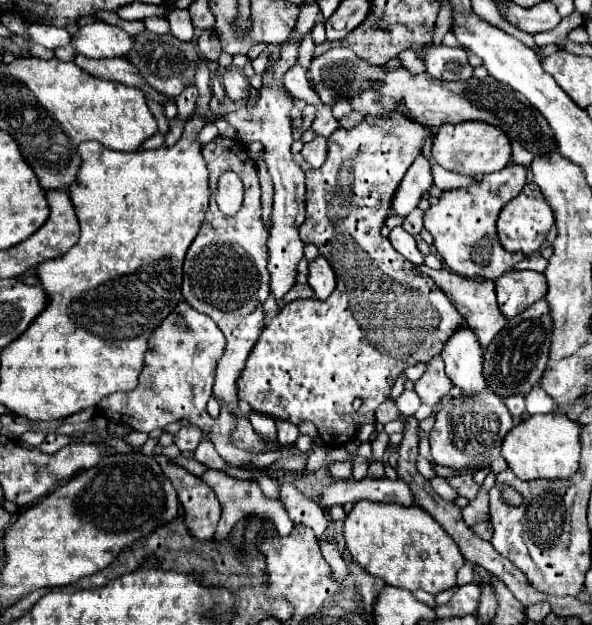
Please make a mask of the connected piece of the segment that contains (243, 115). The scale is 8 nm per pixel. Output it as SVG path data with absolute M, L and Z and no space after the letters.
M286 40L282 44L280 58L272 62L270 72L264 74L264 86L260 92L260 100L254 108L238 106L234 112L224 114L224 120L228 120L240 134L242 142L258 140L264 144L264 162L268 166L268 172L274 182L274 204L272 204L272 228L268 236L268 272L270 272L270 292L280 304L286 292L296 284L296 268L302 260L304 244L300 240L298 228L304 222L304 172L300 166L292 160L290 146L294 142L292 138L292 100L288 98L288 92L282 86L284 74L296 64L296 52L298 44L292 40Z

